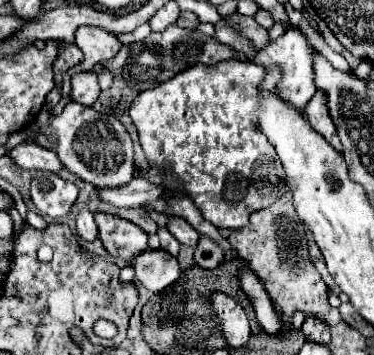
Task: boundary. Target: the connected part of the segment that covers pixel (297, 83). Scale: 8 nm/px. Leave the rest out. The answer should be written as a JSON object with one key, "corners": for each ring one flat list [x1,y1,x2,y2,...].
{"corners":[[289,26,289,30,283,36,279,36,267,48,259,50,259,54,255,56,257,64,263,64,265,68,267,66,277,66,281,70,281,80,275,86,275,96,285,100,291,108,301,110,303,116,305,116,305,108,307,108,309,100,317,92,315,84,313,84,313,60,311,60,313,52,315,52,315,48,305,40,305,36,297,28]]}

